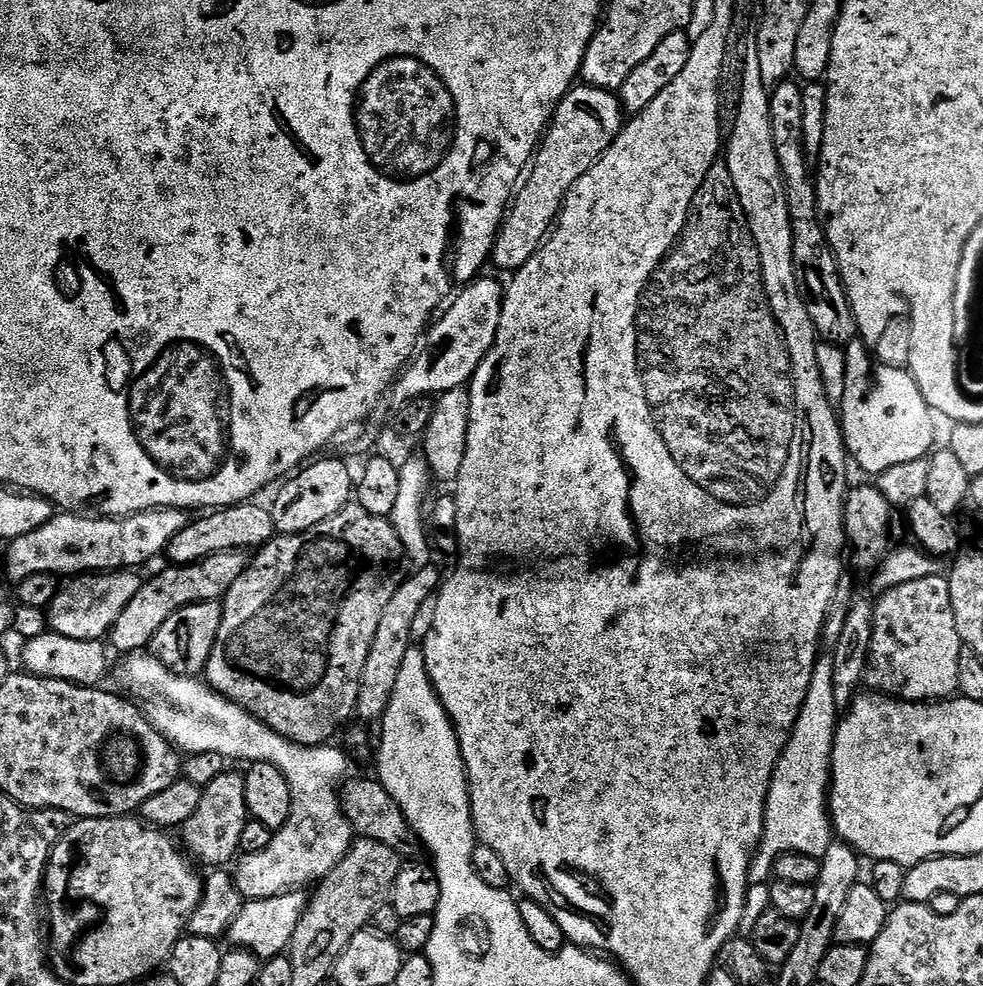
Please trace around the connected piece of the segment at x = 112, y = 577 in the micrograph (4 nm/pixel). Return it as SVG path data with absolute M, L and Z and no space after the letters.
M109 570L99 574L80 574L69 586L61 587L50 605L50 628L66 638L103 641L111 633L114 622L122 618L122 610L130 606L142 583L136 570Z

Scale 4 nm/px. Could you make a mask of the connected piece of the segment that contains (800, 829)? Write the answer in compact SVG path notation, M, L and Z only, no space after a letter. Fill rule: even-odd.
M824 654L816 661L810 690L806 692L806 702L772 775L764 815L764 837L760 840L760 847L752 857L752 867L748 870L748 879L753 885L769 883L774 861L778 857L785 856L788 852L801 852L819 858L834 843L828 797L832 783L834 738L841 716L841 705L837 704L834 696L832 657Z

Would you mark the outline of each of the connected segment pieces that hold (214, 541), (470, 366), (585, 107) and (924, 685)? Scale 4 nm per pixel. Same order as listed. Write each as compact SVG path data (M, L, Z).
M257 502L231 504L229 508L209 511L201 520L193 519L185 528L178 530L174 538L170 538L166 549L173 565L196 564L199 560L206 559L219 552L235 552L237 550L259 550L272 541L277 535L272 517L271 507L264 508Z
M477 278L459 289L455 299L429 327L422 347L408 367L400 373L394 385L394 396L396 392L397 401L411 400L414 396L436 398L443 392L465 386L471 381L473 374L496 341L506 291L503 283L500 285L496 280L484 279Z
M584 82L565 94L564 101L556 107L552 123L536 150L534 163L522 187L515 193L506 219L496 234L496 244L492 247L490 257L493 265L496 263L502 271L512 274L530 262L530 258L534 258L557 223L568 191L576 185L578 178L582 178L582 174L586 174L586 170L600 161L604 151L616 141L616 135L625 123L626 112L615 91L594 88Z
M920 576L902 585L894 586L880 596L880 601L875 601L874 615L872 618L872 654L870 667L866 673L866 684L869 689L884 693L885 696L894 696L902 700L915 700L917 702L939 702L957 695L960 686L960 654L965 651L966 645L960 638L958 622L954 618L954 606L952 605L952 584L949 577L944 576Z

